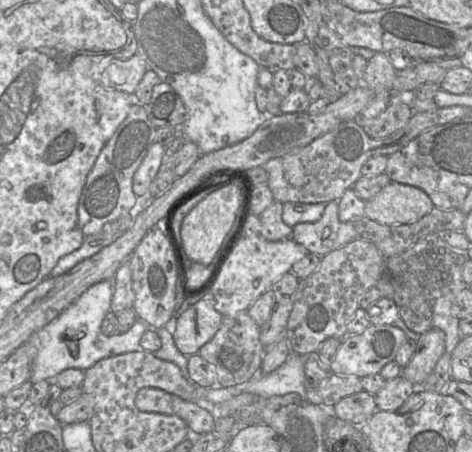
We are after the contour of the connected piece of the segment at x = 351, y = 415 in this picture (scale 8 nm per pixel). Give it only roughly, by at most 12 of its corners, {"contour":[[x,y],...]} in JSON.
{"contour":[[364,390],[341,399],[335,417],[358,427],[376,411],[375,395]]}

